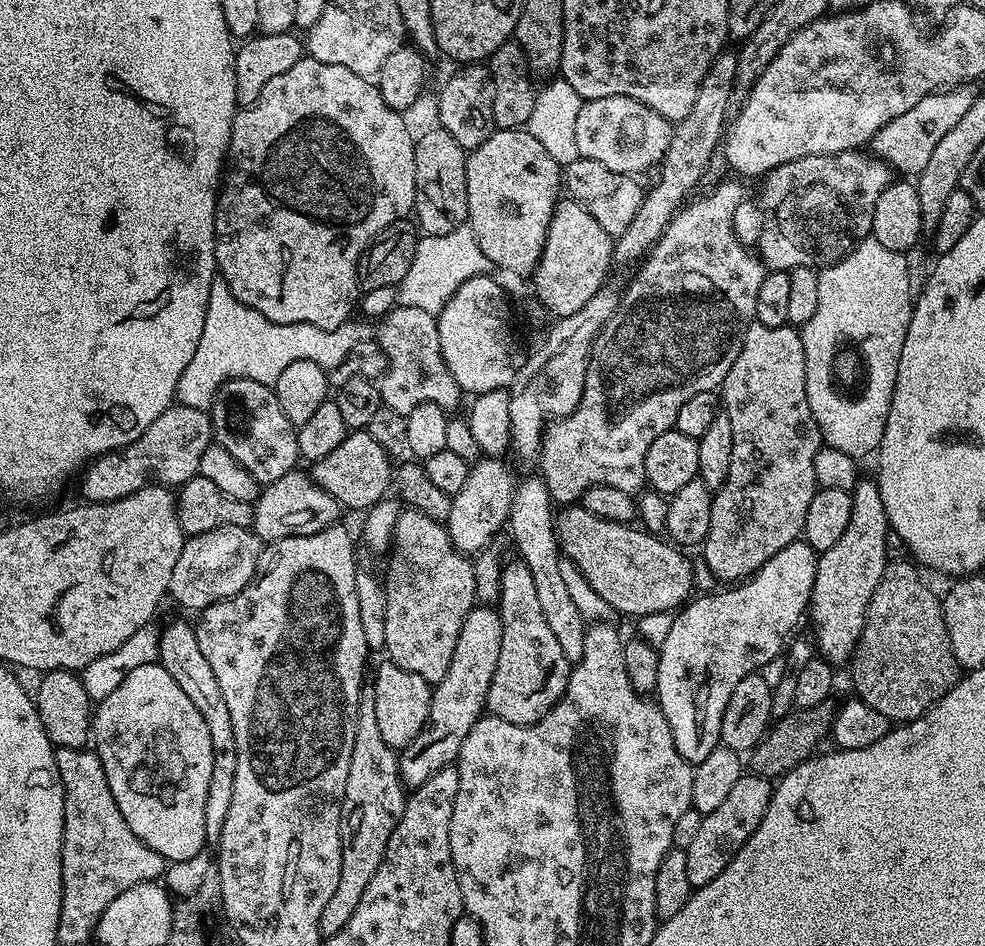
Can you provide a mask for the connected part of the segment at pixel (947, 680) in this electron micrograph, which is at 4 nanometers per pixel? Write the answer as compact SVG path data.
M896 558L889 559L888 563L884 565L882 570L882 578L878 578L878 586L874 586L874 594L870 598L870 606L866 610L866 622L862 626L862 634L856 643L856 649L852 651L850 657L850 669L852 668L852 688L855 695L873 710L878 710L879 713L884 714L891 722L907 722L909 720L916 720L919 716L924 715L932 705L936 704L943 698L949 690L951 690L957 682L959 682L962 675L962 669L958 661L954 658L954 650L950 646L950 634L946 634L946 622L944 621L944 605L939 595L928 589L926 581L920 577L921 569L917 567L911 559L896 560Z

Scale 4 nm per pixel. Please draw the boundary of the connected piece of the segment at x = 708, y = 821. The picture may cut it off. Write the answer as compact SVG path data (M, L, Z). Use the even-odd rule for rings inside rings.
M753 774L741 775L740 780L734 782L734 787L723 800L722 806L704 816L702 826L698 826L698 835L686 850L686 874L690 877L693 889L706 886L706 882L714 882L714 878L718 878L718 874L726 870L730 858L734 858L734 854L742 850L750 834L758 830L758 822L762 822L766 814L773 787L771 779Z

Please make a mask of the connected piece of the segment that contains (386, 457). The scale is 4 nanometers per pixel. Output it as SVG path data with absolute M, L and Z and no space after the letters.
M355 429L342 441L337 449L313 463L310 475L320 488L326 490L345 509L365 511L387 495L394 466L390 455L365 429Z

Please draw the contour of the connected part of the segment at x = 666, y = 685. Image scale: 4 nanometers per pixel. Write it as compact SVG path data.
M803 539L795 540L790 546L778 550L774 558L767 560L743 582L725 587L728 588L725 592L697 595L675 613L670 634L658 647L658 686L654 696L670 726L678 754L682 754L689 764L700 764L702 758L720 744L722 714L726 710L726 702L730 702L730 694L734 694L734 686L738 686L738 682L751 672L766 666L770 658L781 655L786 644L784 636L791 637L792 627L799 622L800 615L809 611L817 559L818 554L809 544L805 544Z

